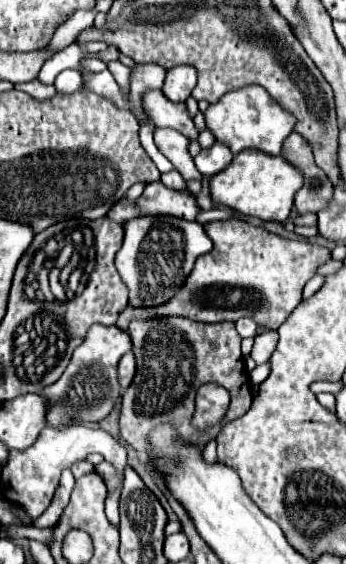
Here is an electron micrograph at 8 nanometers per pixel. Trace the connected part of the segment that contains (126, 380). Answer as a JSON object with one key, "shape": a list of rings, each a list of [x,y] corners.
{"shape":[[[128,351],[128,353],[120,359],[120,363],[118,363],[118,383],[120,383],[122,391],[130,385],[132,377],[134,377],[134,369],[136,369],[136,365],[134,365],[134,355],[132,355],[132,351]]]}

